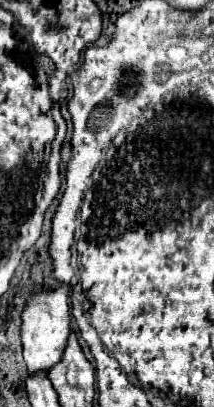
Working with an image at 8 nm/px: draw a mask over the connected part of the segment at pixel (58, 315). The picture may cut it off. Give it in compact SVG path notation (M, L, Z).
M60 286L56 290L40 290L34 292L28 300L28 306L22 314L22 346L24 346L24 360L28 364L28 374L50 372L60 360L66 350L68 334L70 334L70 312L68 312L68 288Z

